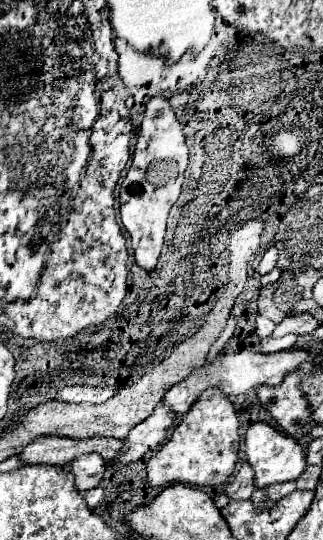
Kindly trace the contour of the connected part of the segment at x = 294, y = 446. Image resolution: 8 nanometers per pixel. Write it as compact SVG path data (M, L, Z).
M252 423L250 429L244 433L244 453L246 461L254 469L254 483L256 487L266 487L272 483L294 481L306 467L306 453L304 449L288 435L282 435L274 427L266 423Z

